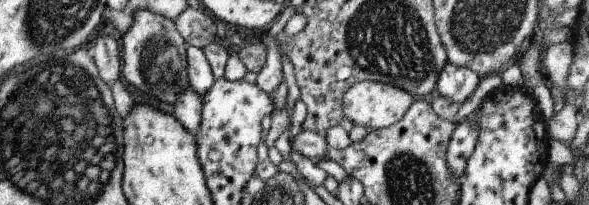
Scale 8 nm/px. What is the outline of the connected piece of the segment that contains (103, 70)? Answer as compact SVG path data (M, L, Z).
M98 35L92 47L94 64L98 66L100 78L108 84L114 84L118 78L122 79L119 61L120 50L118 42L111 35Z

